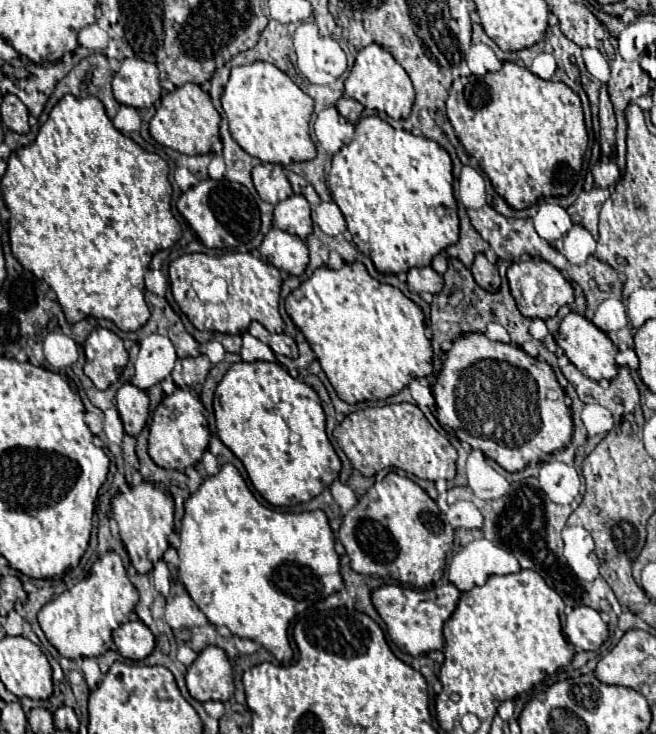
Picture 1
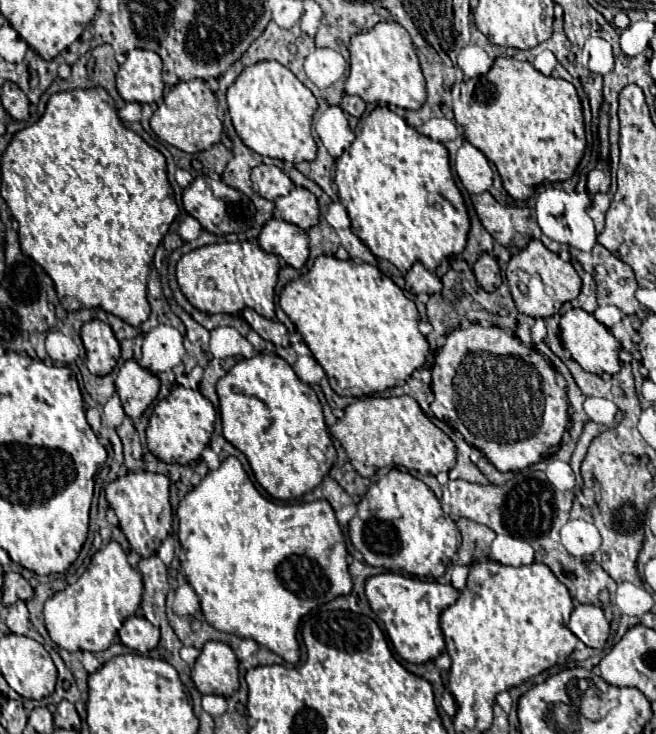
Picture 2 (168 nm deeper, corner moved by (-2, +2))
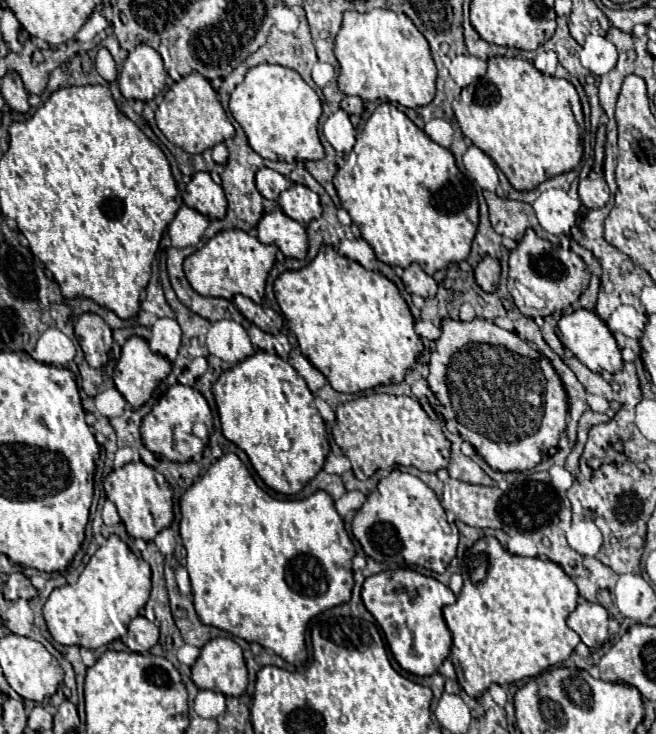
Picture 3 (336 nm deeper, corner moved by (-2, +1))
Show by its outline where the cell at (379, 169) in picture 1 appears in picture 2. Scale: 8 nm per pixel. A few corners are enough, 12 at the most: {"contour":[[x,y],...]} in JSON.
{"contour":[[388,107],[336,161],[352,231],[402,273],[464,251],[448,149]]}

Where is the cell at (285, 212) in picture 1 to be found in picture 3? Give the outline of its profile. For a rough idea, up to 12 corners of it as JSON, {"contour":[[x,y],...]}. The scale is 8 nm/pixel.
{"contour":[[292,184],[278,198],[286,216],[310,224],[322,216],[318,196]]}

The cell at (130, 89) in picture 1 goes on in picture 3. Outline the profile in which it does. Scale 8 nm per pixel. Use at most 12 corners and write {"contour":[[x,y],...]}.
{"contour":[[140,44],[118,78],[126,100],[150,102],[164,90],[160,54]]}

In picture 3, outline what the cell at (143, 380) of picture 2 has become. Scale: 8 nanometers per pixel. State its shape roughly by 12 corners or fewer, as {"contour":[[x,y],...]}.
{"contour":[[146,340],[122,346],[114,384],[132,408],[150,400],[170,370]]}

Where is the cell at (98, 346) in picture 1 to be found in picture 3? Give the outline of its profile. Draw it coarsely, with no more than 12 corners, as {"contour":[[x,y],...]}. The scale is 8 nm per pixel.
{"contour":[[98,314],[74,324],[92,368],[110,360],[112,330]]}

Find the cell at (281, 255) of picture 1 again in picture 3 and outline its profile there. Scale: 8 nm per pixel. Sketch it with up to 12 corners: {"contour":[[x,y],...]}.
{"contour":[[282,210],[262,216],[258,240],[288,258],[306,258],[304,224]]}

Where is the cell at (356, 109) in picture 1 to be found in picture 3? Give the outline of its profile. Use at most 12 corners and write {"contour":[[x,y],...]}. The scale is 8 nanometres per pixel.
{"contour":[[344,96],[340,108],[360,116],[364,110],[358,96]]}

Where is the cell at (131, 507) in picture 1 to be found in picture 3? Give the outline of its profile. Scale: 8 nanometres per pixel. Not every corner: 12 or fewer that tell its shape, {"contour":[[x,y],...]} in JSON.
{"contour":[[138,462],[116,468],[104,490],[132,538],[170,526],[172,488]]}

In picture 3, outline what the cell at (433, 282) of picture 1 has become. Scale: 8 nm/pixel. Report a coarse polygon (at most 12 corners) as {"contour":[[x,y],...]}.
{"contour":[[418,264],[404,270],[402,282],[408,294],[432,298],[438,282]]}

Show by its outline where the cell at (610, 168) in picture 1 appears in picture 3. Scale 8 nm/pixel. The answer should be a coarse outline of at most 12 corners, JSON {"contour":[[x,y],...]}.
{"contour":[[604,178],[580,180],[578,194],[584,206],[600,208],[610,190]]}

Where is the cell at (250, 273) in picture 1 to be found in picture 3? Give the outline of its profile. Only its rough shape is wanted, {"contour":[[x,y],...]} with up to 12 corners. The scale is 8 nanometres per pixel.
{"contour":[[226,230],[184,260],[200,296],[262,304],[276,246]]}

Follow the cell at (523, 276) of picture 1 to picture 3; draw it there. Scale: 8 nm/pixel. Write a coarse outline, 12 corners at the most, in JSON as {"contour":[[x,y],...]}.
{"contour":[[532,228],[510,252],[508,290],[524,316],[572,306],[590,276]]}

